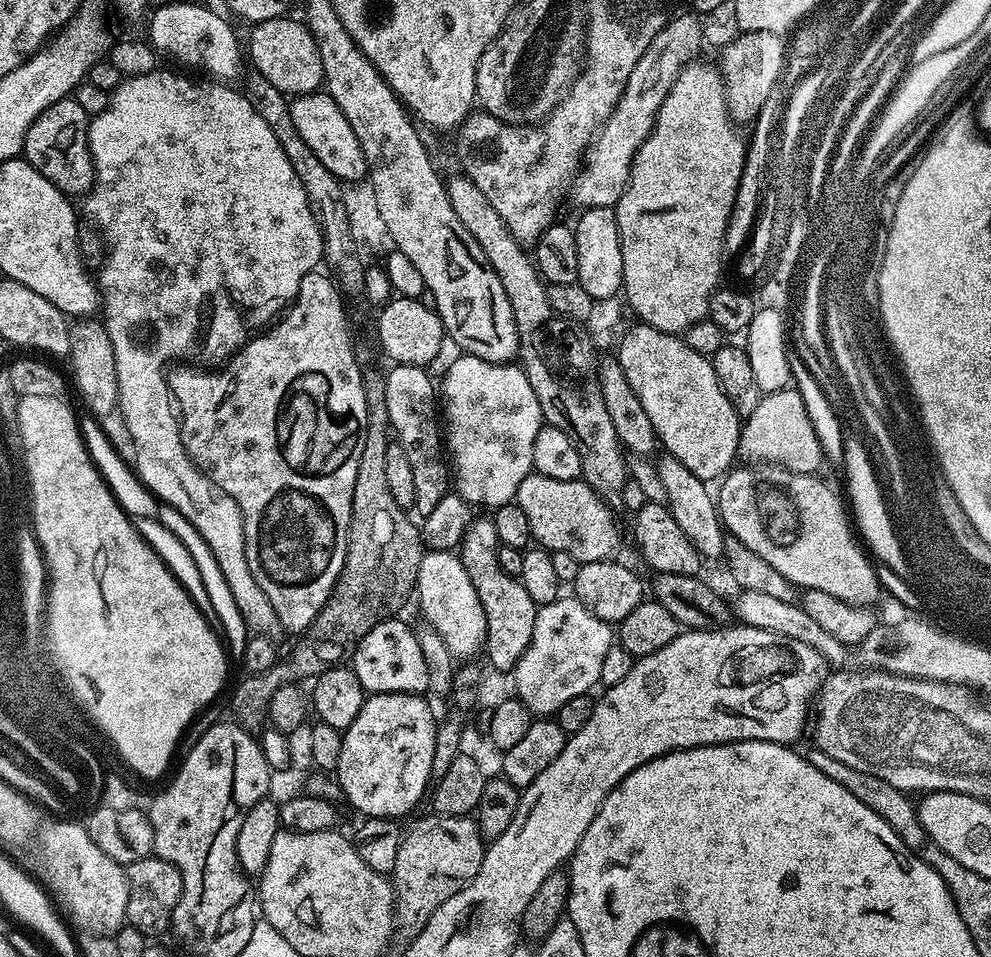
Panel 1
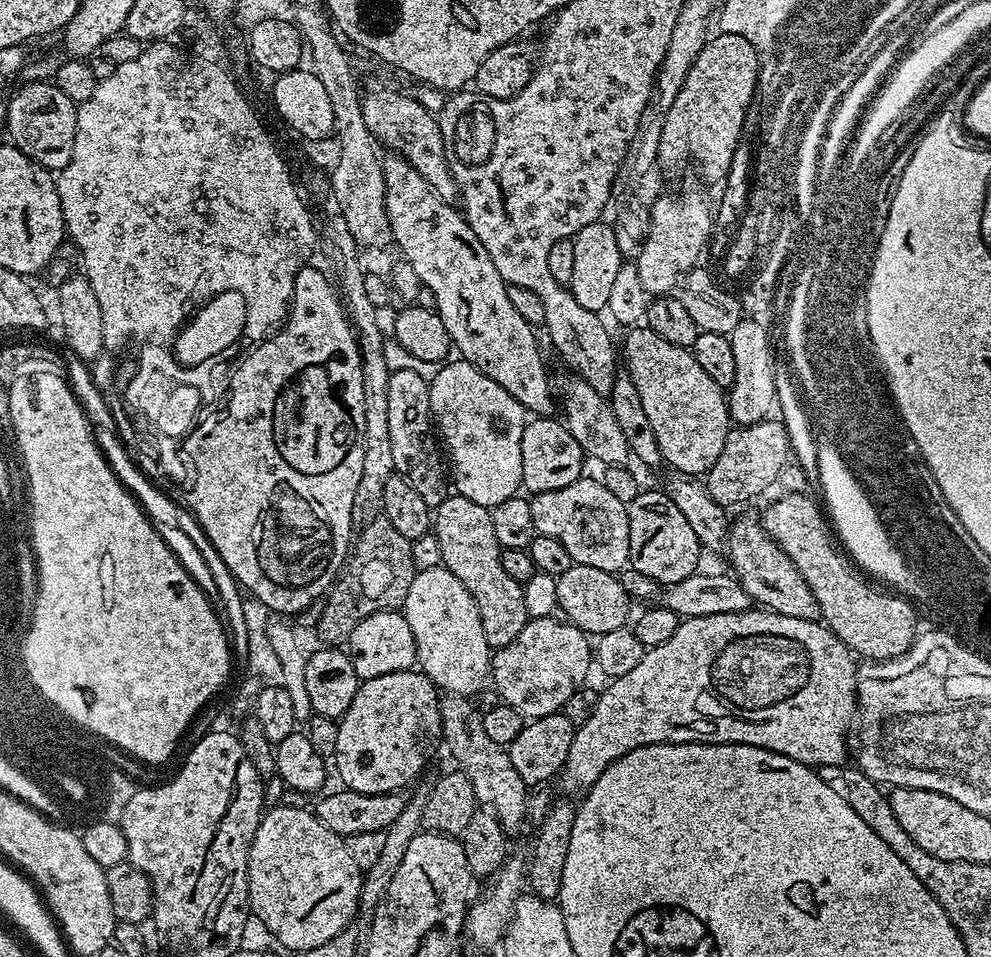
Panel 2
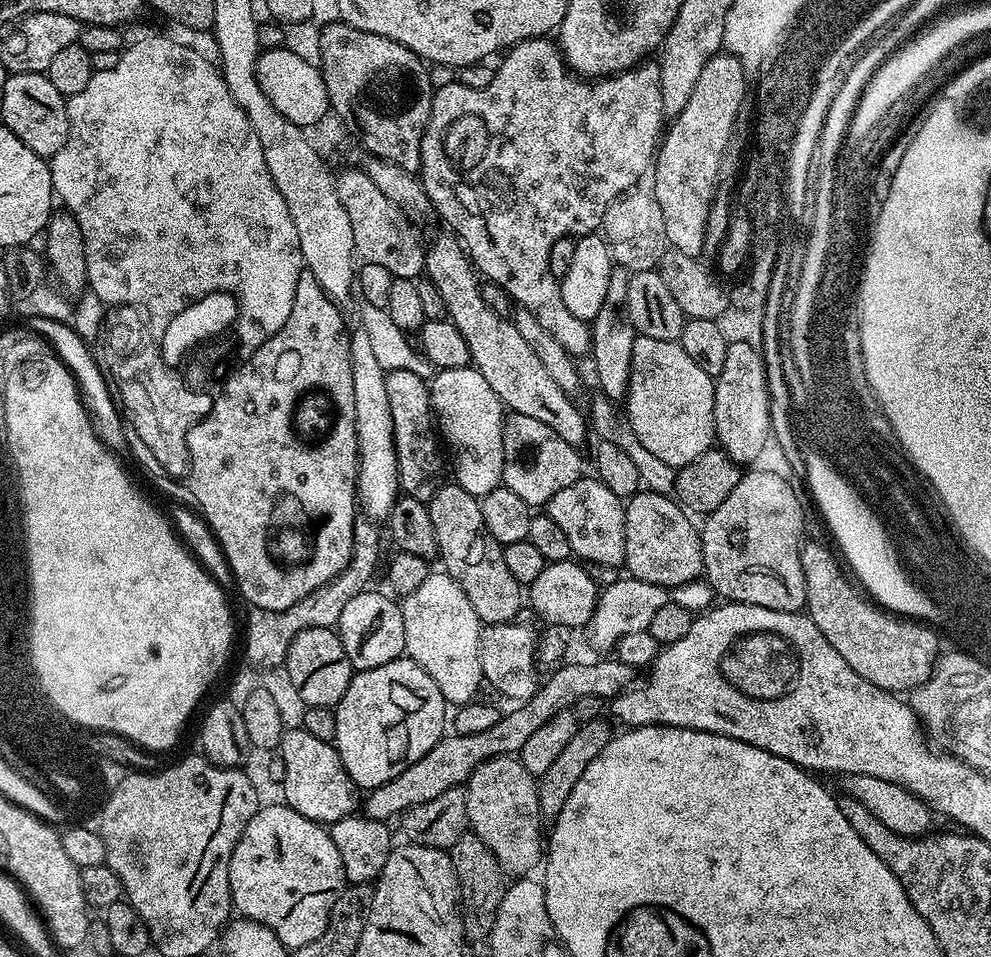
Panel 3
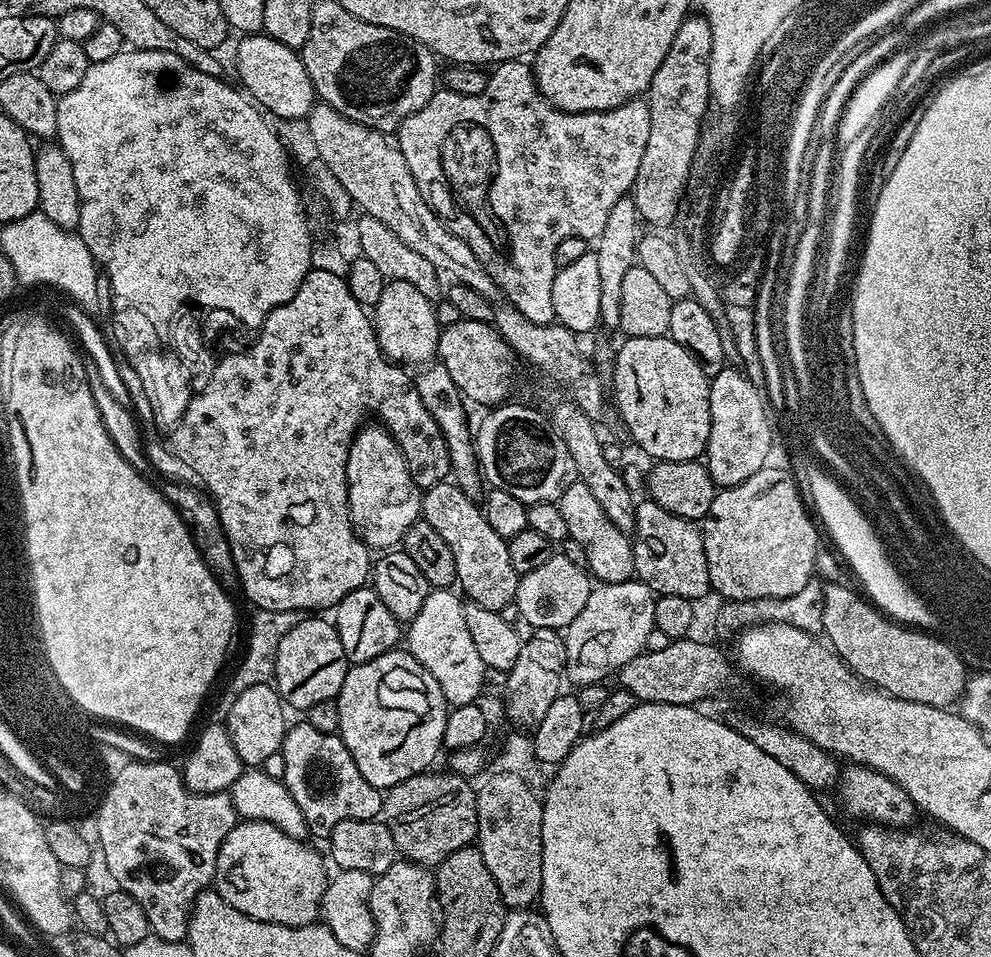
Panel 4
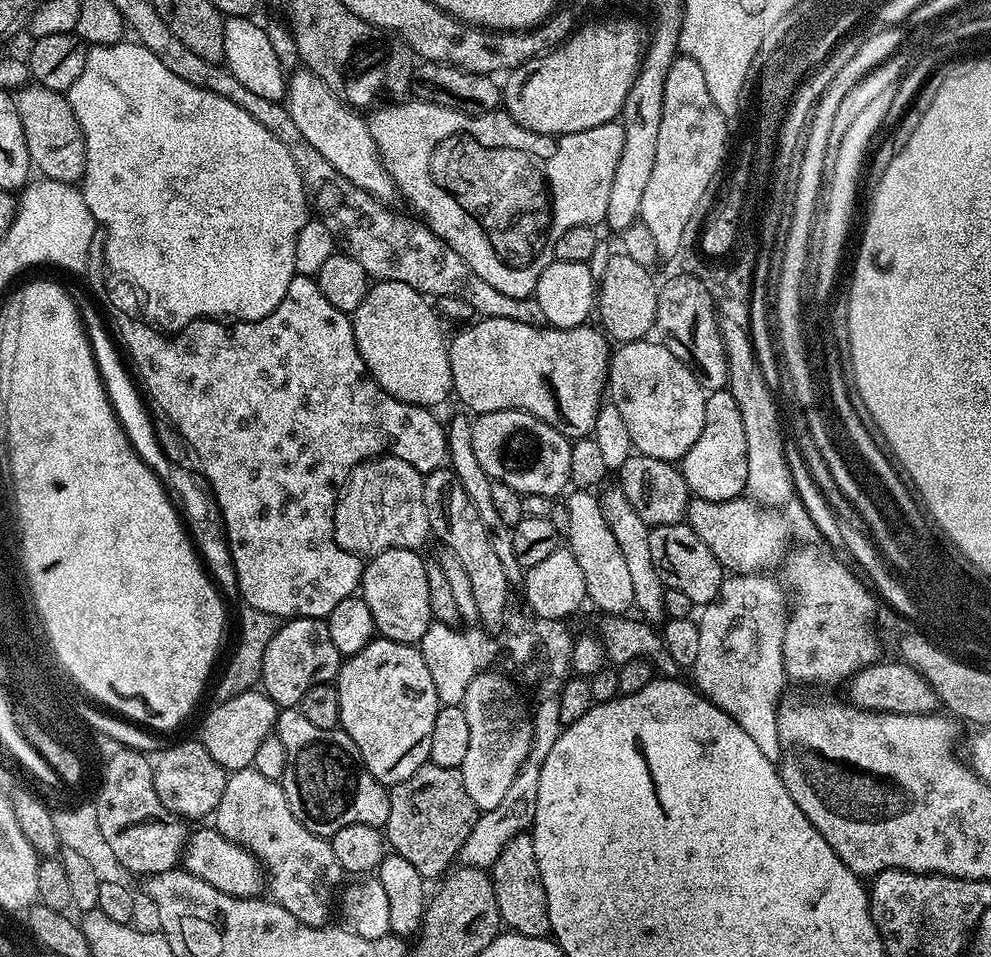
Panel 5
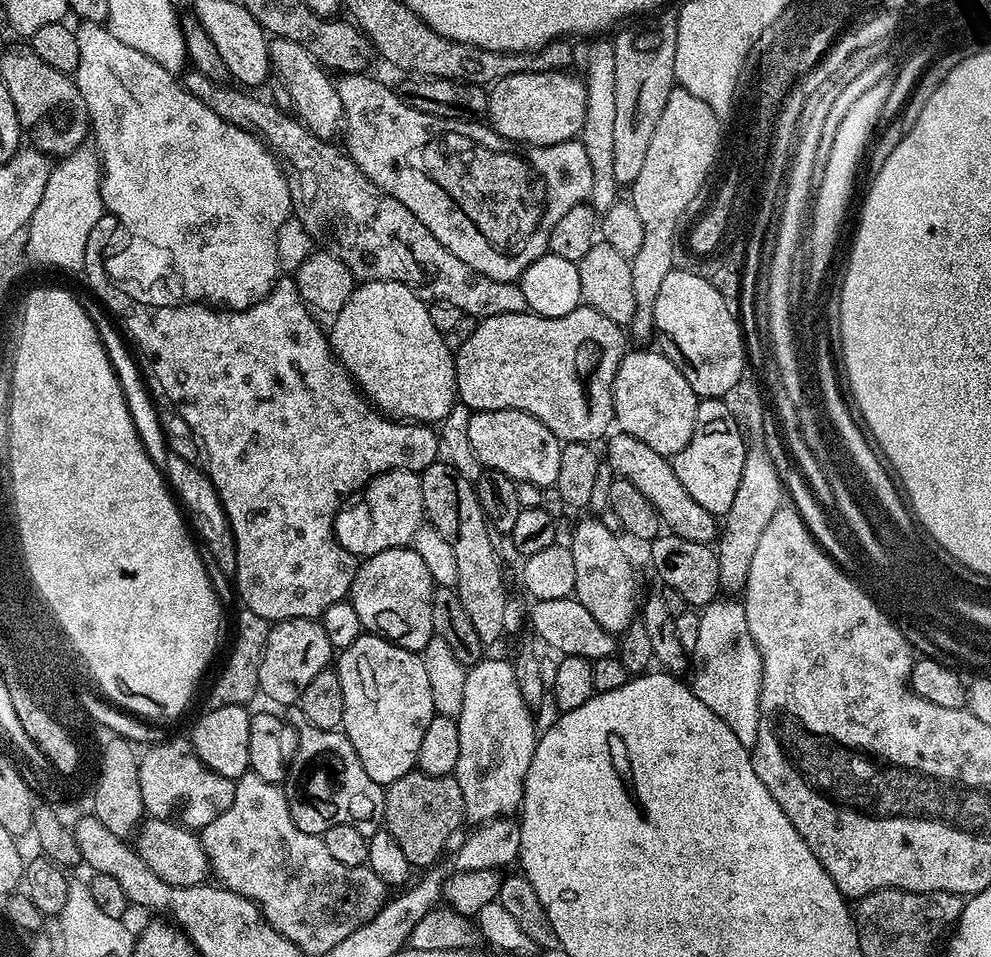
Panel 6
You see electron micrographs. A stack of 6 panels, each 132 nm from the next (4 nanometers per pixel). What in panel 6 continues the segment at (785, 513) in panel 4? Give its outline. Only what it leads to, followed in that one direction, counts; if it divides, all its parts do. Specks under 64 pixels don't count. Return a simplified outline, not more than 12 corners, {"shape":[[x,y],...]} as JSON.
{"shape":[[621,431],[606,463],[634,482],[671,535],[707,545],[718,517],[678,482],[669,457]]}

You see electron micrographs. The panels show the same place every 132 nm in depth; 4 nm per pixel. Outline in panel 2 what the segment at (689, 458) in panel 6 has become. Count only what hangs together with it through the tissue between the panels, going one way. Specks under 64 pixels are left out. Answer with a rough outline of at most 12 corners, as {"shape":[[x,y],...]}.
{"shape":[[741,318],[730,334],[736,426],[773,415],[778,365],[773,337]]}

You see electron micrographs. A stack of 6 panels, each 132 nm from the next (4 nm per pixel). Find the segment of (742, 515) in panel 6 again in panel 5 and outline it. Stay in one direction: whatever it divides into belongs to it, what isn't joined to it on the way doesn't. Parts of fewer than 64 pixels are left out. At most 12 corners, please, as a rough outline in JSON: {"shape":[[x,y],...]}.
{"shape":[[720,320],[726,388],[745,427],[746,490],[776,508],[795,491],[778,408],[749,329]]}

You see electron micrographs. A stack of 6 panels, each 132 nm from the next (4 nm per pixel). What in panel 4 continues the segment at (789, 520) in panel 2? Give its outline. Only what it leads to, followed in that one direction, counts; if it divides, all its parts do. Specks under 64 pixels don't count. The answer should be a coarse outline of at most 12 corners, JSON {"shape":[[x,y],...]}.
{"shape":[[825,587],[830,647],[861,681],[951,709],[960,653],[889,619],[859,591]]}

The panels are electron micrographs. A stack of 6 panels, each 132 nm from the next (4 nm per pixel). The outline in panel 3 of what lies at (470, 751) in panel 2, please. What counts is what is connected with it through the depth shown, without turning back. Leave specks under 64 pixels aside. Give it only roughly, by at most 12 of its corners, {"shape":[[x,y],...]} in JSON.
{"shape":[[510,756],[465,785],[469,827],[505,873],[542,860],[537,781]]}

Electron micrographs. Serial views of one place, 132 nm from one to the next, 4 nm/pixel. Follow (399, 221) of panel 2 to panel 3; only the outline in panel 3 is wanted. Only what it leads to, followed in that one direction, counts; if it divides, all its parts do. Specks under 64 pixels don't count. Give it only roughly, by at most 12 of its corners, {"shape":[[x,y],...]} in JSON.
{"shape":[[455,235],[424,253],[447,319],[505,409],[580,446],[585,413],[483,300]]}

